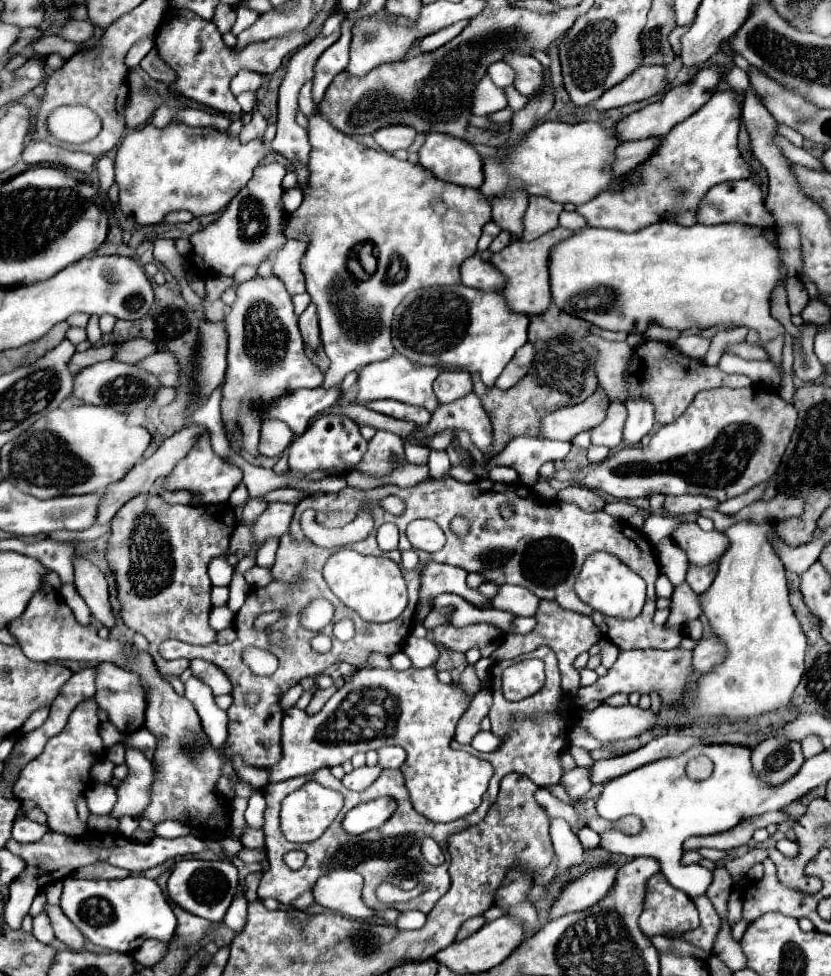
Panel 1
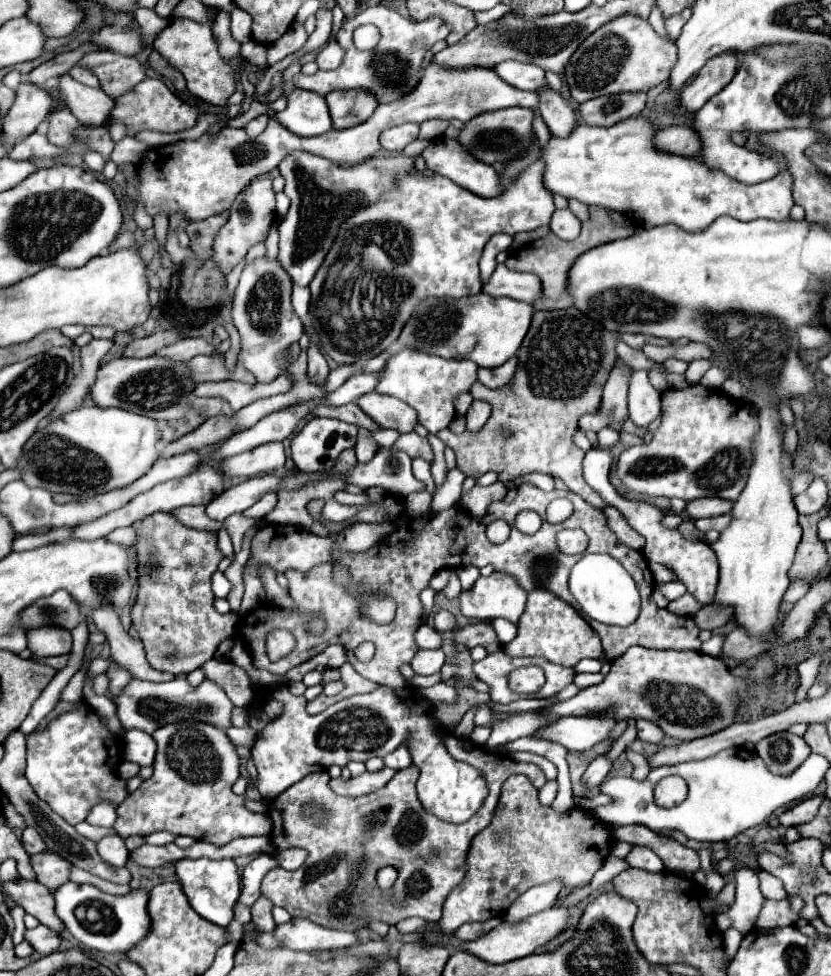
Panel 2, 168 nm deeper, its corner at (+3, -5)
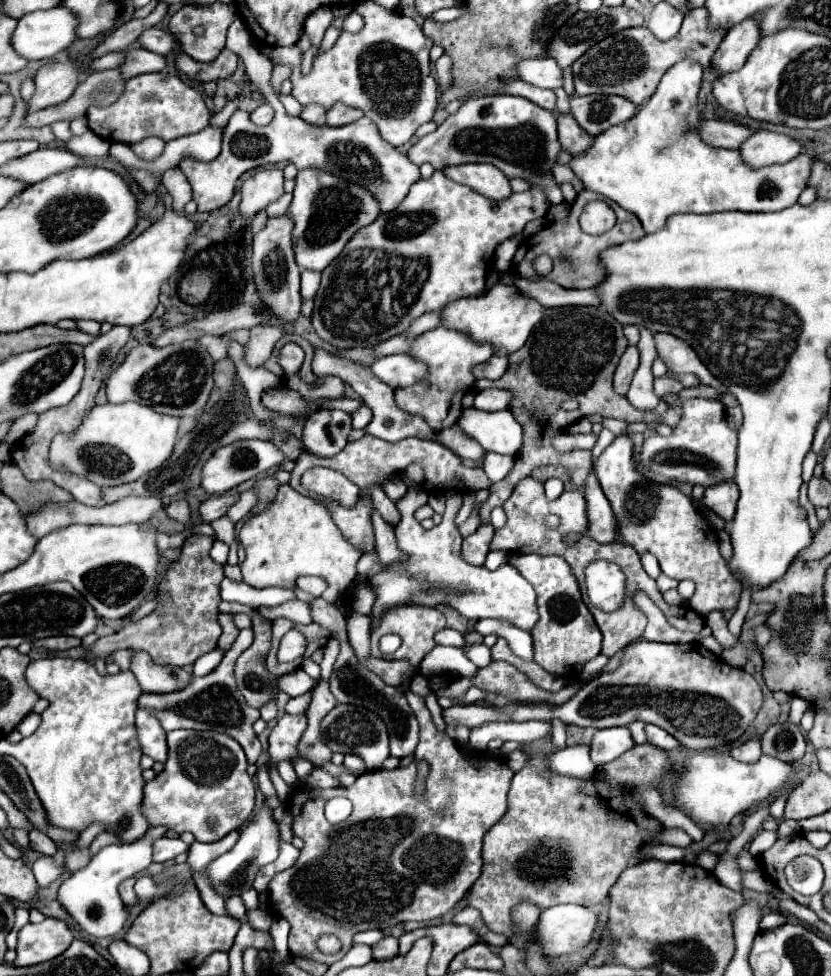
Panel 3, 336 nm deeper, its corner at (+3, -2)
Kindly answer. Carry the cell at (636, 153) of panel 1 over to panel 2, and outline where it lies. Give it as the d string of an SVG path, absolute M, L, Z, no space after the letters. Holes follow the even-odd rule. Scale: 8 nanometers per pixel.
M668 127L660 129L656 135L658 147L662 151L674 151L686 157L696 157L702 151L702 139L692 127Z

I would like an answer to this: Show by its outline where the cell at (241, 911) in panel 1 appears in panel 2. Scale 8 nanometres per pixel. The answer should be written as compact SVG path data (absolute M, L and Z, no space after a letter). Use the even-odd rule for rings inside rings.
M260 853L256 855L244 869L242 873L242 895L240 895L240 903L244 905L254 905L254 901L260 897L260 883L264 879L264 875L272 869L278 867L278 859L276 855L270 853Z

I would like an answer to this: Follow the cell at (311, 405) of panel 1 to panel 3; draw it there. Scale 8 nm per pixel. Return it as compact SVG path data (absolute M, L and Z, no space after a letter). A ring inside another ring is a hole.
M392 354L392 356L378 358L370 366L370 372L374 376L378 376L390 388L402 388L402 386L416 384L420 378L424 378L426 366L420 364L418 360L414 360L412 356Z

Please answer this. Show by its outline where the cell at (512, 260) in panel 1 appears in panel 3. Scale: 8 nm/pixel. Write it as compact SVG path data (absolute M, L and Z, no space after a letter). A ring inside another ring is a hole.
M588 190L580 192L578 198L576 198L576 202L572 204L572 210L570 210L568 220L564 220L564 222L552 222L546 228L542 228L538 234L530 236L532 240L528 244L522 244L518 248L518 252L516 252L516 256L514 256L514 270L518 274L522 274L522 276L536 278L538 274L534 270L534 260L540 254L548 254L552 258L552 262L554 262L554 270L546 276L548 280L556 282L562 288L594 288L602 280L602 276L604 276L604 270L598 264L598 254L602 250L606 250L606 248L610 248L610 246L616 246L616 244L622 244L622 242L628 242L628 240L642 238L644 236L644 230L642 230L640 220L632 212L628 212L628 210L620 208L618 204L614 204L614 212L616 212L618 220L616 220L616 226L612 230L608 230L606 234L600 234L600 236L590 236L590 234L582 232L582 228L578 224L578 218L582 214L582 208L590 200L600 200L600 194L588 192Z

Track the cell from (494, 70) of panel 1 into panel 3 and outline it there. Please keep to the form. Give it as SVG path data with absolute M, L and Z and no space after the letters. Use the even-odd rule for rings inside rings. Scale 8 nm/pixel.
M528 58L520 60L514 66L520 80L528 84L536 84L538 88L560 88L562 86L562 70L552 58Z

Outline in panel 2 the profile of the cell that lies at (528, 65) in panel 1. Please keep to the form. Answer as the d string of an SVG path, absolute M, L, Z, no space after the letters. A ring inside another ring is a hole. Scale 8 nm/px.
M544 87L542 91L538 91L538 95L542 95L540 115L548 125L550 133L556 137L568 137L576 127L576 113L570 101L554 93L550 87Z

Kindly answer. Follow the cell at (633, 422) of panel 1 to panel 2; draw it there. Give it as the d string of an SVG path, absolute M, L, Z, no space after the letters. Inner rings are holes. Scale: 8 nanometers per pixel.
M646 371L632 373L628 413L638 427L648 427L656 417L660 417L660 393L650 385Z

